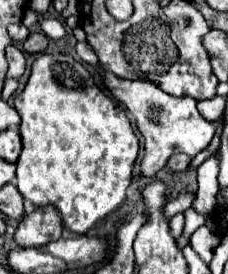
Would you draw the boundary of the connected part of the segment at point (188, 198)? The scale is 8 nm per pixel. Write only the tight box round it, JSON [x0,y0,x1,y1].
[164,192,194,220]

